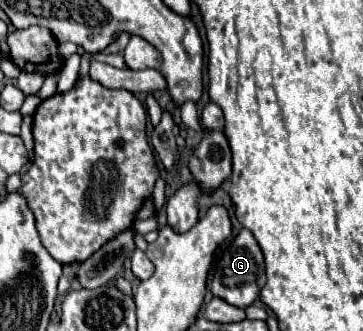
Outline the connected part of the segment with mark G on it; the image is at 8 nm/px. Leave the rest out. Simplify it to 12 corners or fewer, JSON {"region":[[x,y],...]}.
{"region":[[241,229],[215,261],[211,291],[243,309],[265,285],[263,253]]}

